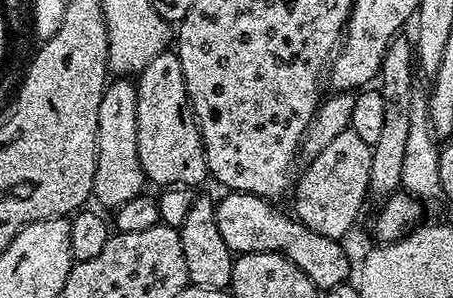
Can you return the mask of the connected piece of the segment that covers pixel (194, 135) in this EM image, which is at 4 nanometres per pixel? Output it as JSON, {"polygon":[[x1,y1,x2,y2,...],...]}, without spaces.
{"polygon":[[176,53,160,54,145,65,135,81,139,164,146,179,158,188,197,188,207,178,205,149,197,119,189,108,183,64,179,64]]}

